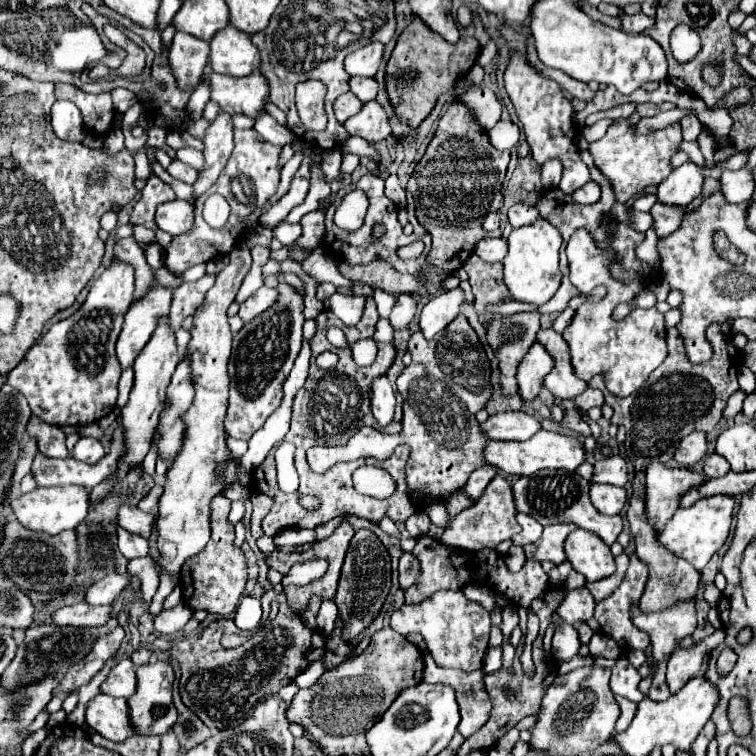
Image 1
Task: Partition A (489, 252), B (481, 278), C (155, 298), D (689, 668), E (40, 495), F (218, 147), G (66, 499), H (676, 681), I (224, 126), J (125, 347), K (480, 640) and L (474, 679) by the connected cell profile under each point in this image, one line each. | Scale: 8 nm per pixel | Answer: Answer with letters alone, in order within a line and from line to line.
A
B
C J
D H
E G
F I
K
L

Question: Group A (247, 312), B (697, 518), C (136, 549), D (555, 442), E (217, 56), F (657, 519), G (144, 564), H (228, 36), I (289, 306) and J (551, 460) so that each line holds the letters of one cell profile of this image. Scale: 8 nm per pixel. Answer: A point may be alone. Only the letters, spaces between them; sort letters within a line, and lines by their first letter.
A
B
C
D J
E H
F
G
I

